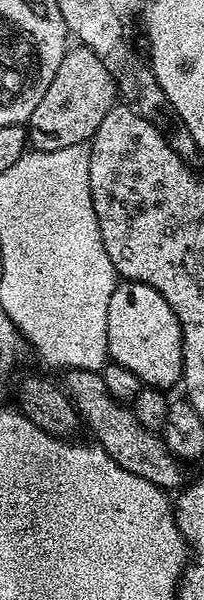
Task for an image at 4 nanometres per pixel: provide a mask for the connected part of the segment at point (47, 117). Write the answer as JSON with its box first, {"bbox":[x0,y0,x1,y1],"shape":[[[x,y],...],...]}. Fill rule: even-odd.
{"bbox":[25,47,116,151],"shape":[[[86,47],[68,48],[61,67],[57,67],[57,75],[53,75],[53,83],[49,83],[45,95],[41,95],[41,103],[33,107],[33,115],[25,123],[30,148],[57,151],[82,141],[90,142],[97,127],[101,127],[101,119],[116,103],[115,81],[100,57]]]}

